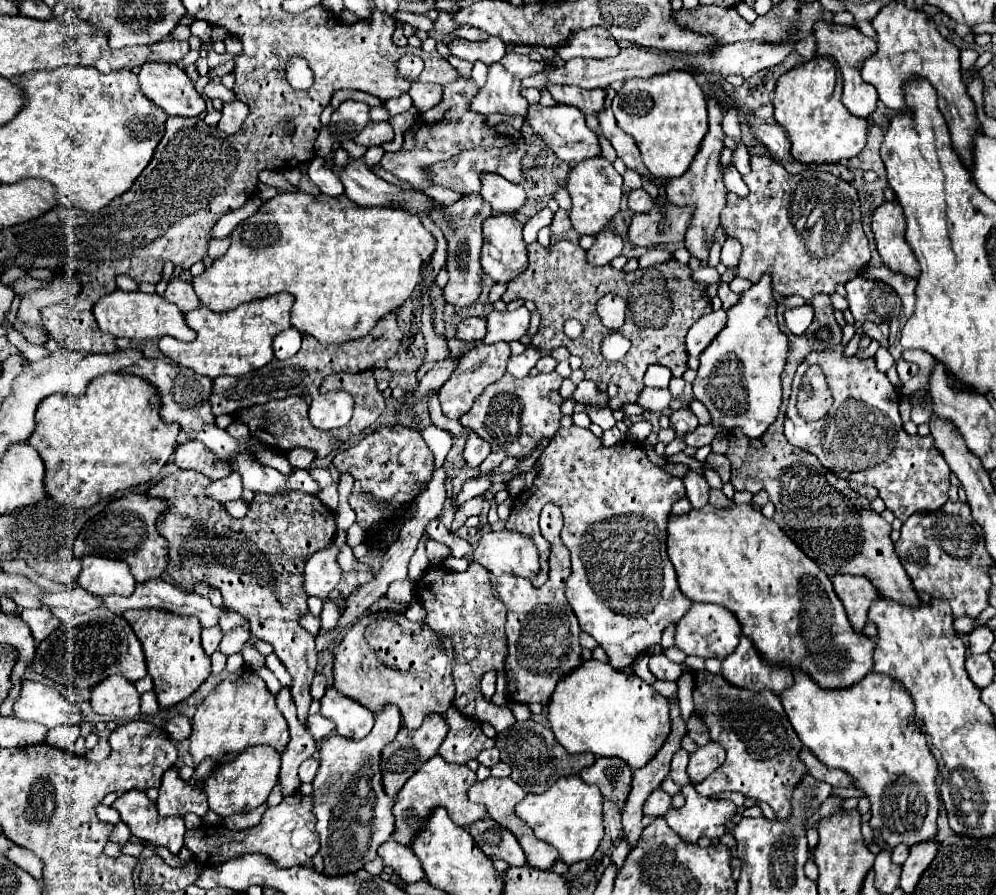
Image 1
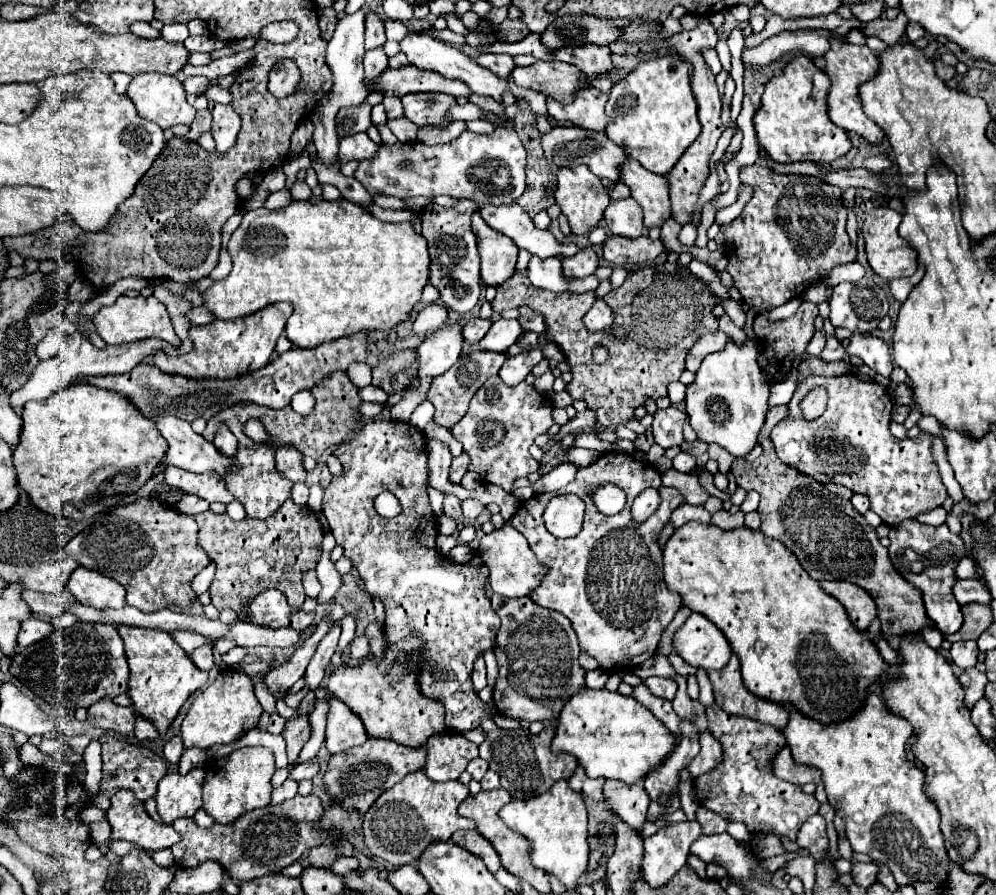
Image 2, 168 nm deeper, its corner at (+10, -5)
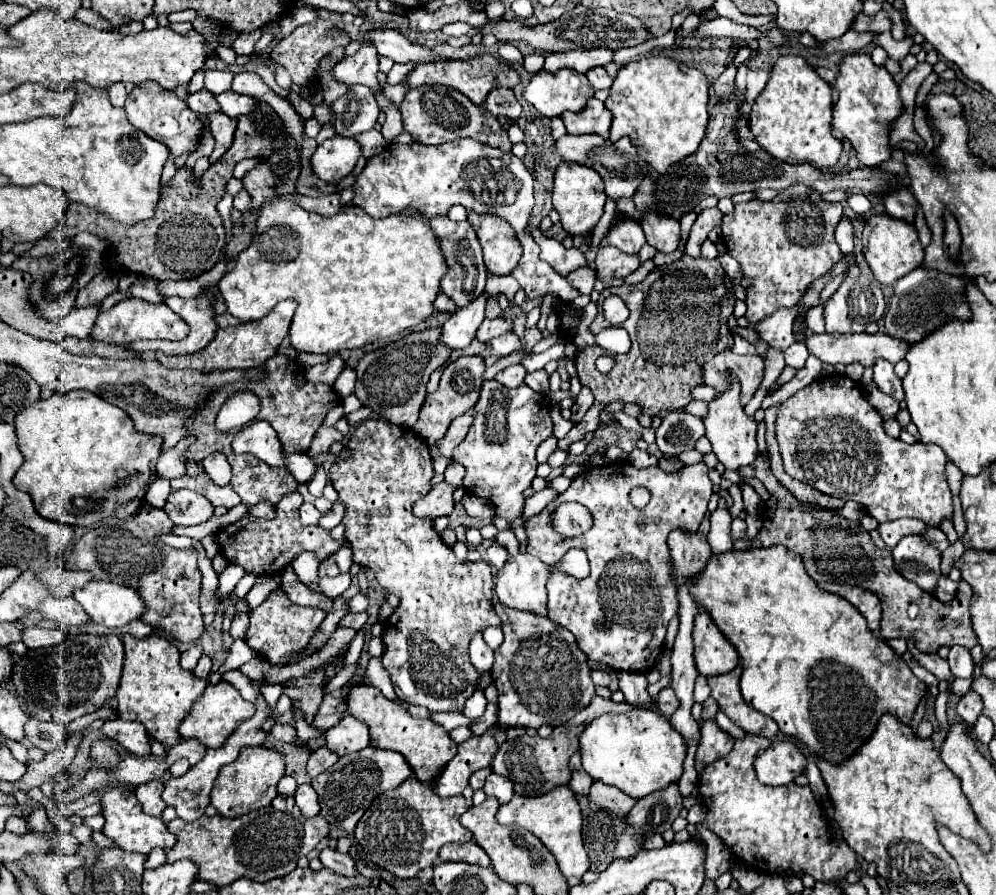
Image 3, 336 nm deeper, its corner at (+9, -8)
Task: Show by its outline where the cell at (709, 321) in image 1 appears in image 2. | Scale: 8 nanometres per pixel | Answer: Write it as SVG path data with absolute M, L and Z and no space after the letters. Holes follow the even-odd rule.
M711 331L711 333L701 335L701 337L695 341L695 345L689 349L689 353L687 353L687 359L685 359L687 369L695 373L697 367L699 367L699 363L701 363L701 359L703 359L705 355L713 353L713 351L721 351L721 349L725 347L725 343L727 343L727 337L725 337L725 333L721 333L721 331Z

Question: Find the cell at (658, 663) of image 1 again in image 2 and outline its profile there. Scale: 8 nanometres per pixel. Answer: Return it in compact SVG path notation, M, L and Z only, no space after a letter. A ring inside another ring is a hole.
M647 677L645 685L649 687L649 691L657 697L665 697L665 699L673 699L675 691L677 691L677 683L673 679L665 679L665 677Z

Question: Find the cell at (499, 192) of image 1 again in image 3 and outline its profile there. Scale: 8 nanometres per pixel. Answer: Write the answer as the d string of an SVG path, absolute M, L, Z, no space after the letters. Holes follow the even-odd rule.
M530 228L532 238L536 240L536 244L540 246L540 258L544 262L548 262L560 276L568 276L572 270L588 266L586 256L578 250L578 248L564 248L558 240L544 236L538 228Z

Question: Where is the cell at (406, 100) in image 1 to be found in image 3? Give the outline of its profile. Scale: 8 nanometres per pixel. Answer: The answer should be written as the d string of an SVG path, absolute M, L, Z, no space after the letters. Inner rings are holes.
M400 82L400 84L384 84L384 94L386 94L396 106L400 106L402 96L404 96L408 90L410 90L410 86L408 86L406 82Z

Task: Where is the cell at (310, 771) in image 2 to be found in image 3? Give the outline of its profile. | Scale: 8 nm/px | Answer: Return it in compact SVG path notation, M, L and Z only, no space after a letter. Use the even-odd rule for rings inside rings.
M320 748L320 750L316 750L316 752L310 754L306 770L308 770L308 774L310 774L312 778L316 778L318 774L326 772L328 768L332 768L334 762L338 762L338 754L330 752L328 748Z

